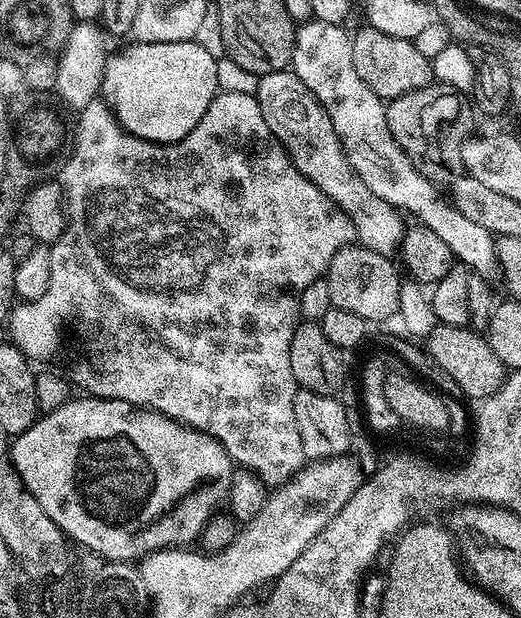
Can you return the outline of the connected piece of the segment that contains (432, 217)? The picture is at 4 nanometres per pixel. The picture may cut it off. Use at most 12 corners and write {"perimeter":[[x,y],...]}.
{"perimeter":[[347,29],[295,32],[290,70],[357,177],[498,284],[496,236],[439,199],[353,69]]}

